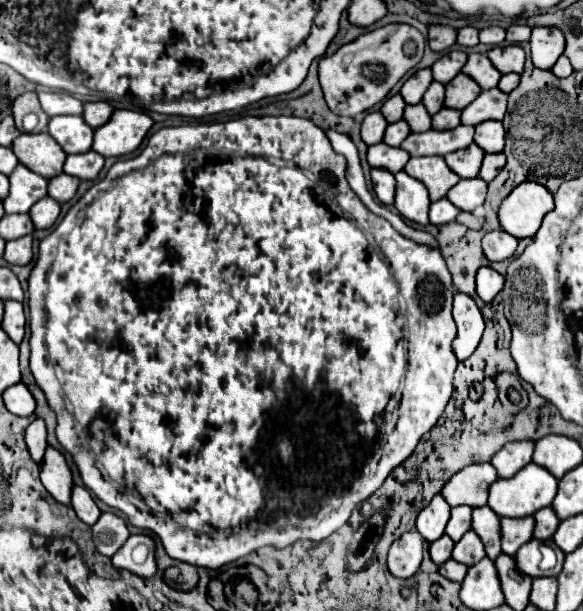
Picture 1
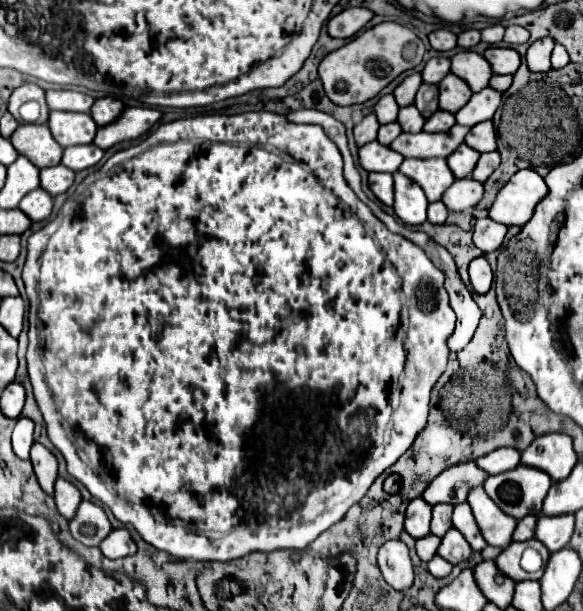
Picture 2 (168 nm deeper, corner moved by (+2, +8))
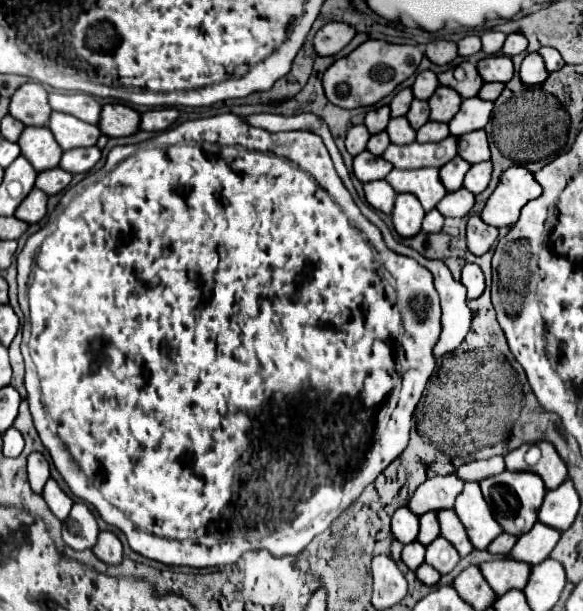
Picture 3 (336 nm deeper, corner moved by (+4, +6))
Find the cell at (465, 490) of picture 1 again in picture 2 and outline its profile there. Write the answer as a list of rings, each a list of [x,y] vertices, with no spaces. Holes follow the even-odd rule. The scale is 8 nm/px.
[[[465,462],[465,464],[455,464],[451,468],[445,468],[423,492],[423,498],[429,504],[461,504],[467,502],[465,496],[469,496],[471,488],[477,484],[483,484],[487,480],[487,472],[481,472],[475,462]]]

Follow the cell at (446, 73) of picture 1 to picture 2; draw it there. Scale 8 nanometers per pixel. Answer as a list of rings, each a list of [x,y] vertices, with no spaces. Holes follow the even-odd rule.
[[[431,58],[425,68],[423,68],[423,82],[429,82],[429,84],[439,84],[451,70],[451,60],[449,58]]]

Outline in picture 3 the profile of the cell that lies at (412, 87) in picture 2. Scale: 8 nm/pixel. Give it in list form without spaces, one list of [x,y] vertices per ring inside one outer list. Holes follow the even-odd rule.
[[[409,88],[401,90],[401,92],[391,100],[391,104],[389,104],[389,108],[391,108],[391,118],[405,116],[407,110],[409,110],[409,106],[411,106],[411,100],[413,100],[413,92],[411,92]]]

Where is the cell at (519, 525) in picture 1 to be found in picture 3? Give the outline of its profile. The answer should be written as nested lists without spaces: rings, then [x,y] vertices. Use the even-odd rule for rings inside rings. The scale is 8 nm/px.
[[[467,482],[463,486],[463,492],[457,496],[453,510],[461,520],[475,550],[485,550],[491,540],[503,532],[491,516],[491,510],[483,500],[477,482]]]

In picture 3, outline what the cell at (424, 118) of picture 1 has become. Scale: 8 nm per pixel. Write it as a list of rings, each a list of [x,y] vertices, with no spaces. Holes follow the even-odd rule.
[[[401,116],[401,118],[391,118],[391,120],[389,120],[389,126],[385,128],[385,132],[389,134],[391,144],[403,146],[403,144],[415,142],[415,130],[409,126],[409,122],[407,122],[405,116]]]

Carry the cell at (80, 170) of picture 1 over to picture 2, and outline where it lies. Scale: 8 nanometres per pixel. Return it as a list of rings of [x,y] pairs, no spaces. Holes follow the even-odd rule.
[[[87,144],[87,146],[69,146],[63,152],[63,160],[61,164],[65,164],[67,168],[71,168],[73,172],[85,170],[95,166],[99,160],[103,158],[103,150],[97,148],[95,144]]]

